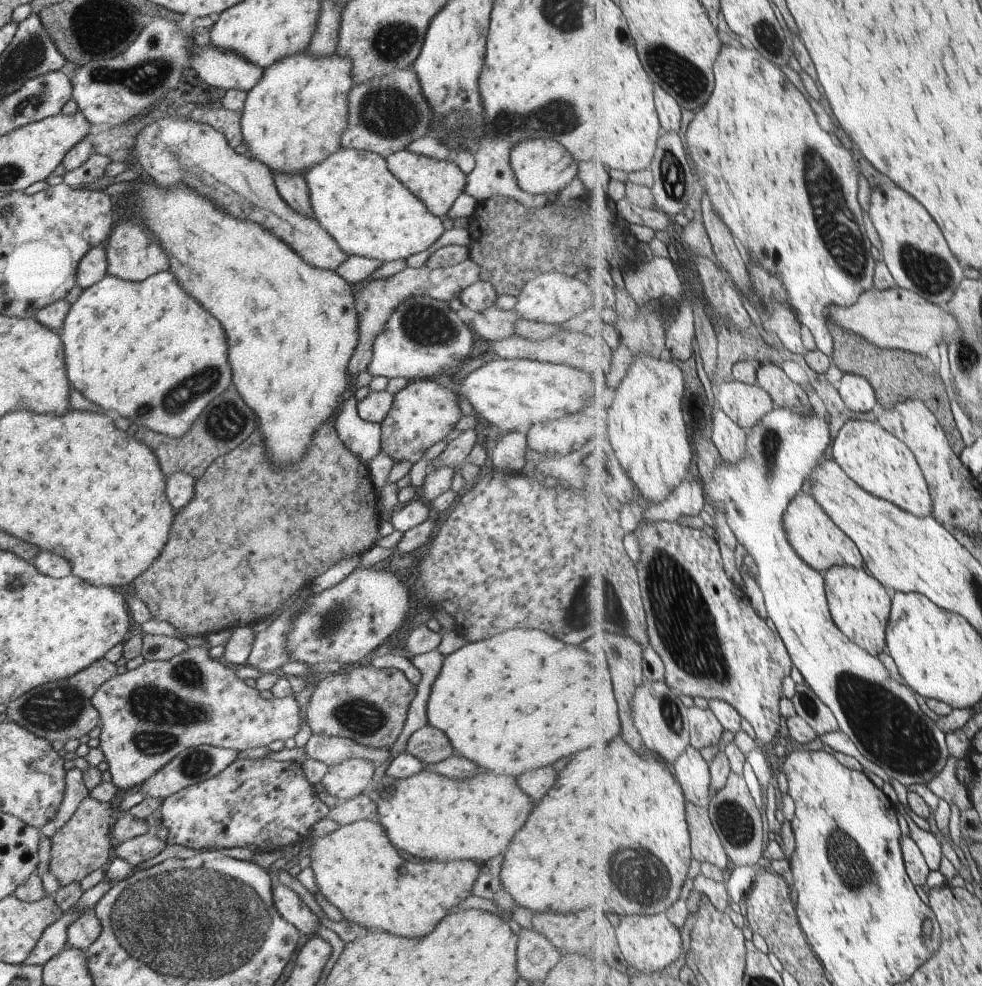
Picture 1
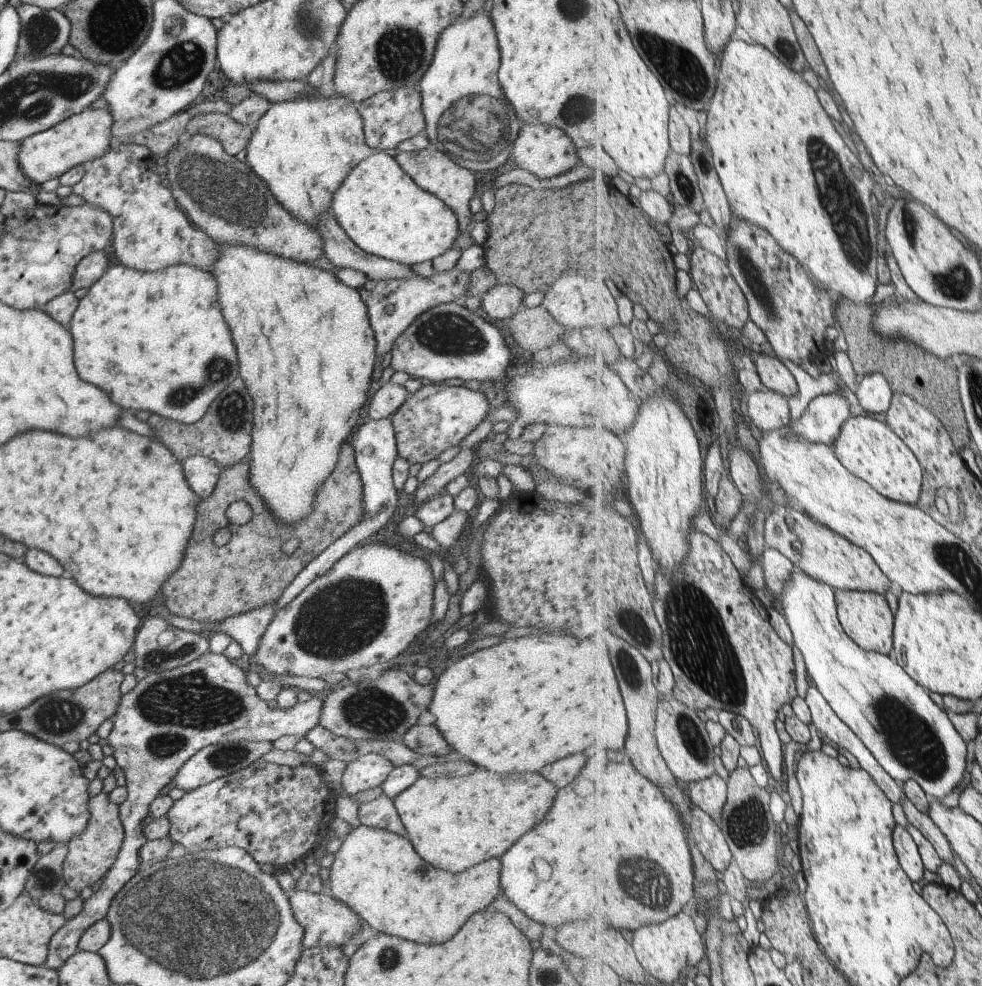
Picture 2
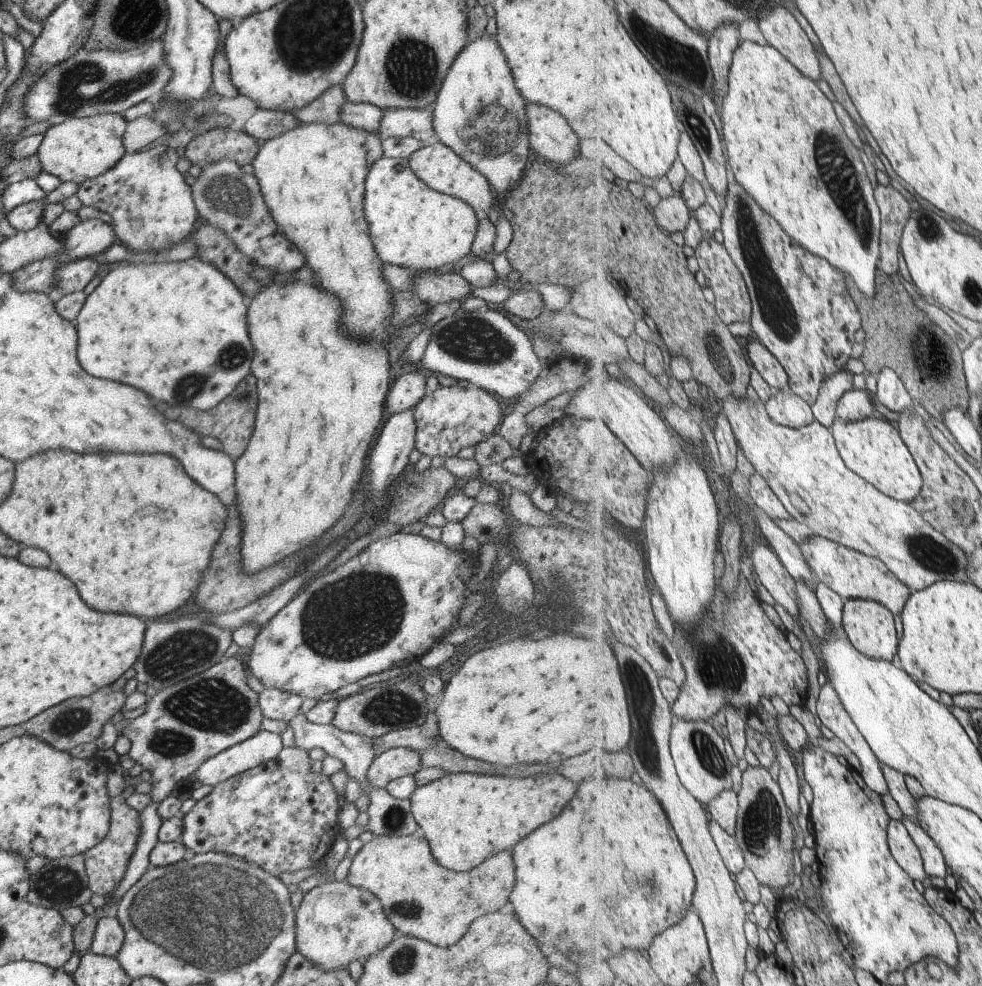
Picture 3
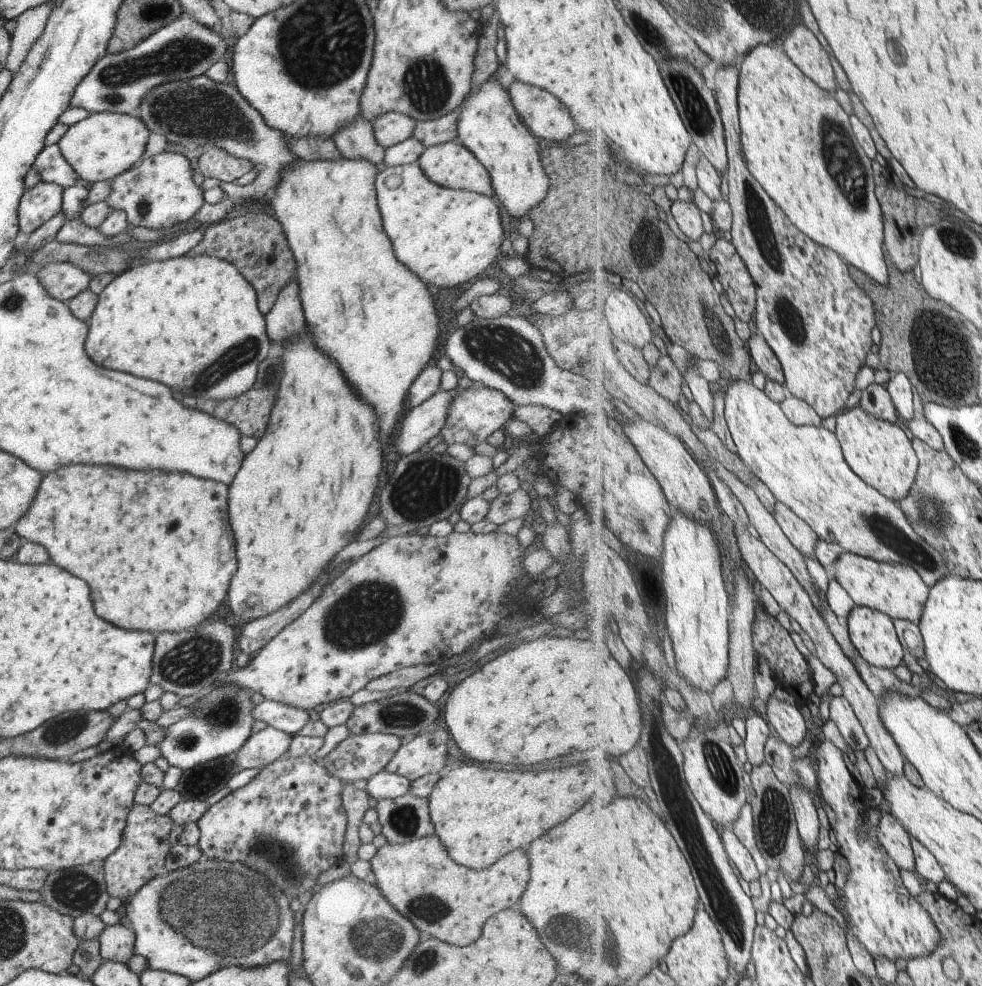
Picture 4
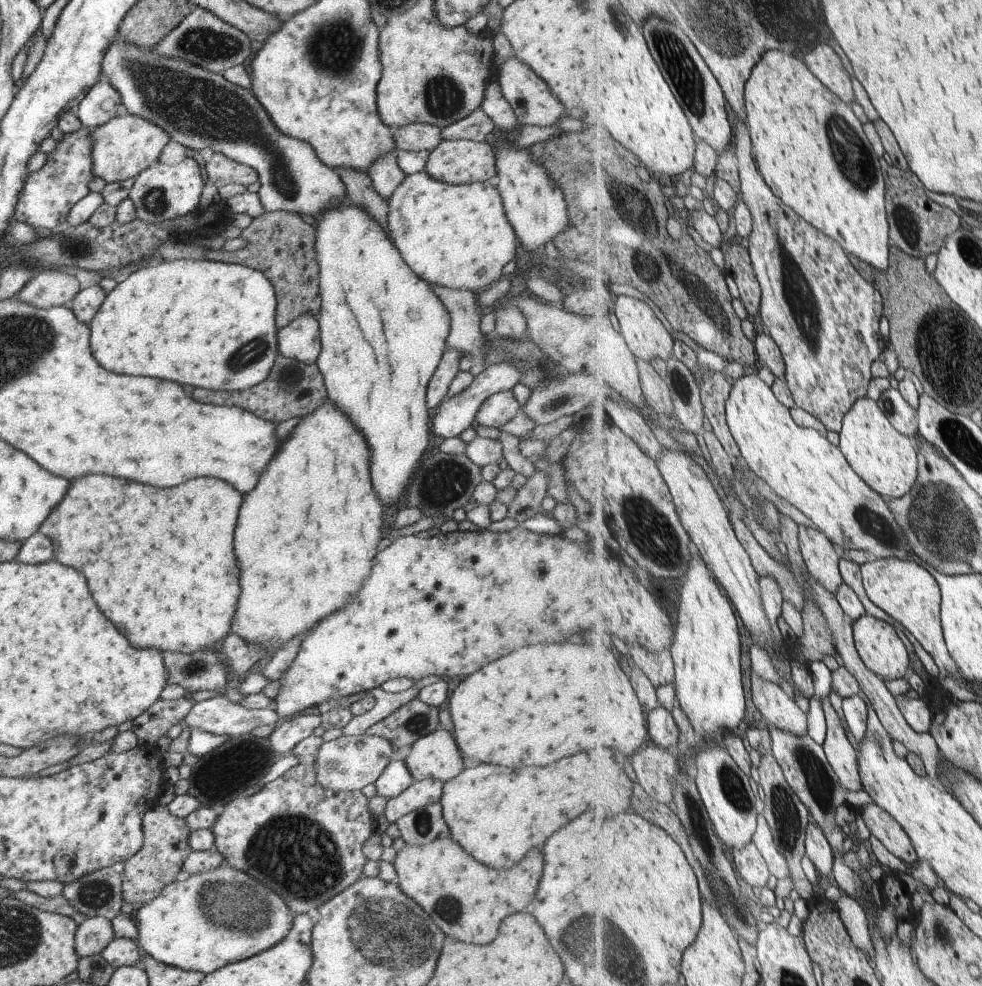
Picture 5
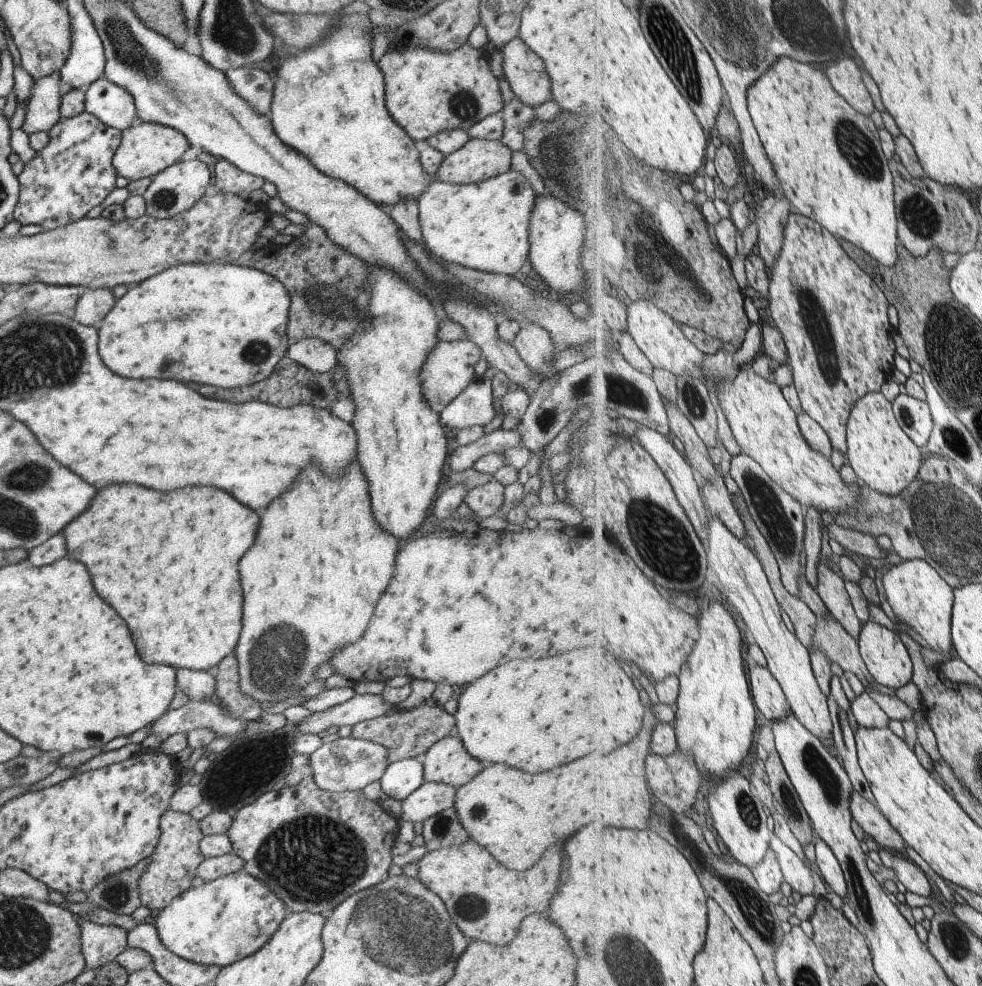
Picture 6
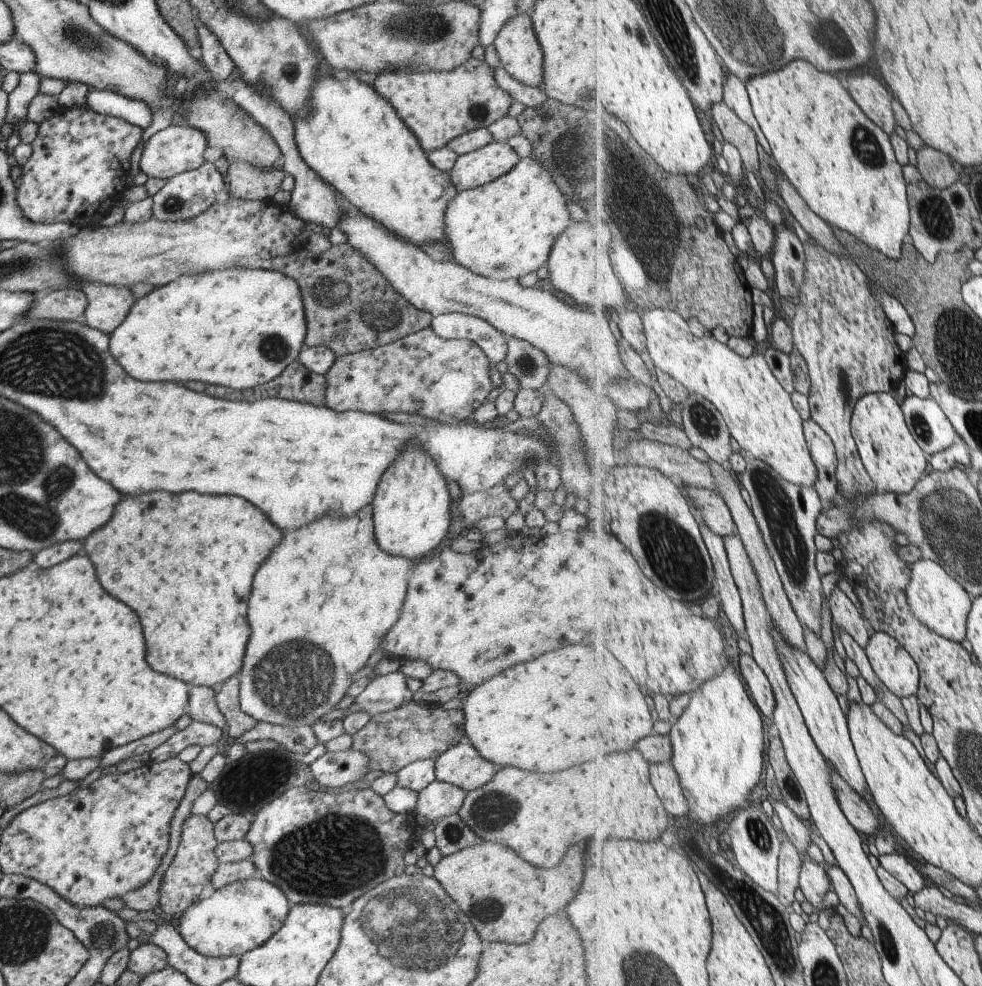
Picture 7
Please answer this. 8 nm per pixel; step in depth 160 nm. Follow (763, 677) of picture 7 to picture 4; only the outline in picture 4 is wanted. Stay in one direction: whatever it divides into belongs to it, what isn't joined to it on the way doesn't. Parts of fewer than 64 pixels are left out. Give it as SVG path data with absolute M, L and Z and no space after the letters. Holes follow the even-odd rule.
M771 696L764 711L764 719L782 740L793 747L803 744L807 736L807 722L799 709L799 703L793 705L779 700L777 696Z

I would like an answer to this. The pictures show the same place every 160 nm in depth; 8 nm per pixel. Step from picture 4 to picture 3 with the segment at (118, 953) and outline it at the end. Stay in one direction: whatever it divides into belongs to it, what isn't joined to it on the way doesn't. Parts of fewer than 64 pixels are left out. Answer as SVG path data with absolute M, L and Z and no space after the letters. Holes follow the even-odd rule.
M115 916L101 917L95 921L93 932L89 952L99 956L114 957L124 939L123 928Z

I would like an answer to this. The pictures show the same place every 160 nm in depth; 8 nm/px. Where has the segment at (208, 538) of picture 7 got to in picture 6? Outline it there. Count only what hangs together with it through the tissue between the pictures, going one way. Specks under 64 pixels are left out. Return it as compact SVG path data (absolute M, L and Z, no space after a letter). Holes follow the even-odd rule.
M113 484L105 486L97 492L93 498L93 504L83 512L77 520L71 523L61 532L67 544L67 556L79 560L85 564L95 592L125 620L137 654L145 664L167 665L174 669L189 669L192 671L215 670L216 664L234 651L237 644L237 636L241 632L241 588L239 588L239 574L237 574L237 562L247 552L249 544L253 544L255 534L259 528L259 518L255 512L249 514L249 508L233 500L229 494L219 492L215 488L181 488L175 492L157 492L149 488L141 488L135 484Z

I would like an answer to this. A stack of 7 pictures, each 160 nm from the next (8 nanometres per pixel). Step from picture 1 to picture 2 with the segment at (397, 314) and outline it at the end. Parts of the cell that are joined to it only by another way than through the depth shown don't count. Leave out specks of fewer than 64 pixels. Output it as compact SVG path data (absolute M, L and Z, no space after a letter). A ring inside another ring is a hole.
M451 301L427 309L395 339L391 348L391 366L423 382L437 383L447 378L459 380L499 381L507 368L523 356L511 357L501 332L481 315L468 310L460 301Z

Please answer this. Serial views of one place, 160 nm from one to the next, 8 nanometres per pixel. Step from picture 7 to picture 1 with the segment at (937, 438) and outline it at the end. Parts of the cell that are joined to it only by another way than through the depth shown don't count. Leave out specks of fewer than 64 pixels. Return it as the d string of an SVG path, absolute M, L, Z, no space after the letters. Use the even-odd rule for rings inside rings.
M775 408L775 410L766 414L752 429L749 430L747 448L748 456L741 463L738 465L729 465L722 459L722 464L716 465L716 472L714 473L713 479L708 478L709 475L706 475L704 472L704 465L700 464L697 479L693 479L689 473L689 478L687 478L685 482L681 482L681 484L679 484L679 486L677 486L677 488L675 488L675 490L673 490L673 492L671 492L671 494L663 500L663 502L658 502L658 507L649 508L648 510L656 521L678 522L679 520L669 520L669 506L671 506L671 498L673 498L673 494L675 494L675 496L677 496L677 494L681 496L681 494L685 494L685 492L689 492L689 494L693 492L693 496L695 496L695 494L699 494L699 496L703 496L703 500L713 502L713 504L715 502L717 507L723 510L726 523L734 534L737 543L742 544L743 548L747 551L747 554L751 556L751 559L756 560L757 574L753 577L762 593L767 617L769 617L773 622L777 633L781 636L781 640L783 640L783 644L787 645L789 656L791 656L791 662L793 662L793 666L795 666L800 672L803 682L807 683L807 685L819 695L819 698L821 698L821 700L829 706L831 710L833 710L837 720L839 721L841 731L850 738L863 756L871 762L877 764L877 766L880 766L887 775L891 776L895 780L898 780L905 787L911 786L911 784L928 785L936 777L936 774L941 774L941 772L946 769L948 760L951 758L951 752L949 752L949 746L947 746L947 740L945 740L946 732L943 732L943 730L935 724L935 720L933 720L933 718L929 718L929 716L923 712L921 703L919 702L917 696L915 696L915 691L905 682L905 680L903 680L903 678L902 680L895 680L895 678L891 676L891 672L885 668L885 664L879 660L877 655L865 650L861 645L858 645L854 640L851 640L837 626L837 623L832 617L832 612L828 603L828 592L826 591L824 574L819 572L817 569L814 569L812 566L809 566L809 564L807 564L799 556L799 554L795 552L795 549L789 542L784 529L782 518L787 510L787 507L792 503L792 500L802 492L801 488L805 486L805 480L811 476L814 468L820 463L823 452L825 452L825 448L829 448L829 444L831 444L831 442L834 442L833 438L831 438L831 428L829 428L829 422L826 422L823 416L819 416L819 414L804 415L803 413L798 413L795 409Z

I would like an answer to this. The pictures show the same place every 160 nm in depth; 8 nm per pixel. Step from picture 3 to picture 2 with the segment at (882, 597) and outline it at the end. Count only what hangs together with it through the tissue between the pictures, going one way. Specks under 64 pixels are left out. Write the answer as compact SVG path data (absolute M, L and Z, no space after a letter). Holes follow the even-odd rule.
M775 506L765 525L767 546L777 548L799 570L827 583L836 591L871 591L885 596L891 590L892 580L867 550L822 524L817 524L809 515L793 506Z

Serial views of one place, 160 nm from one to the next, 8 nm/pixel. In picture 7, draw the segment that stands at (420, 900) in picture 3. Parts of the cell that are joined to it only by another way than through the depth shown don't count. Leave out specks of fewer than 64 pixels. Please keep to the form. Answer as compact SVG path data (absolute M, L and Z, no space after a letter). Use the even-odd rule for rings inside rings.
M481 842L440 858L433 867L433 878L464 912L483 942L523 944L533 938L537 924L563 910L579 892L585 852L569 852L551 870L523 862L515 852L499 844Z

